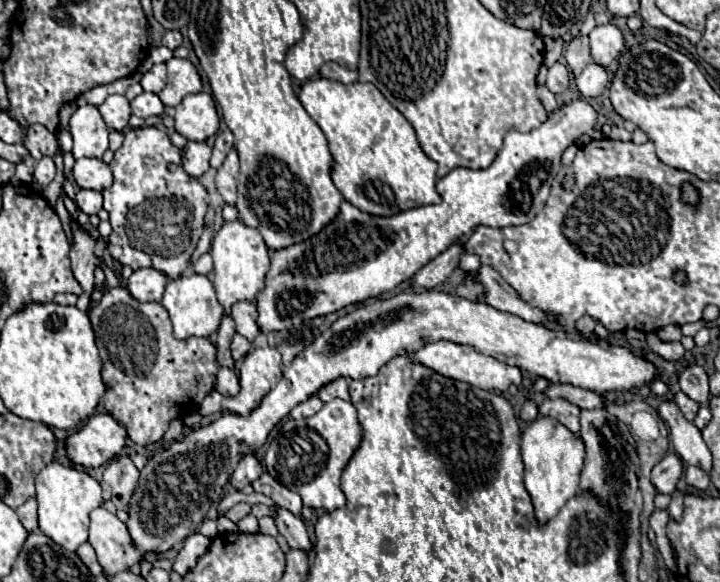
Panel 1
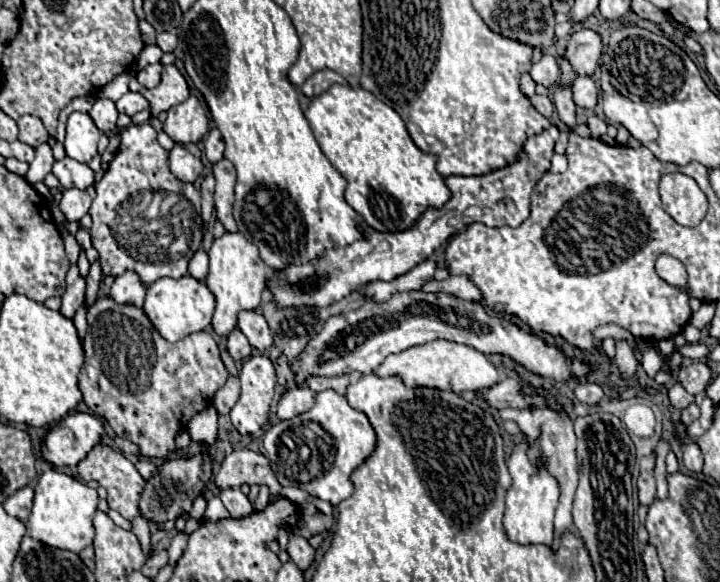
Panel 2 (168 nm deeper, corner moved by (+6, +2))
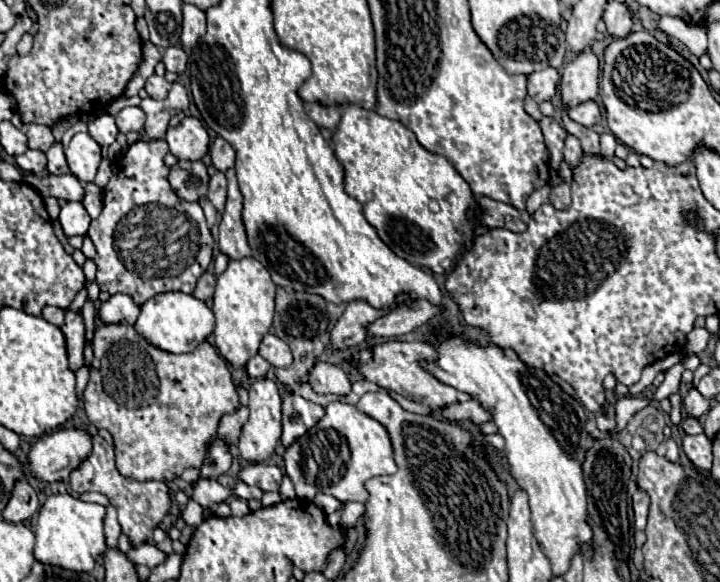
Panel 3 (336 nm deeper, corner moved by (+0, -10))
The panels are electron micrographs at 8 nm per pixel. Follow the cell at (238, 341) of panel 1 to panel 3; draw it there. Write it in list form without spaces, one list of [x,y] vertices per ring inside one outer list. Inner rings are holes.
[[[255,356],[255,358],[251,358],[251,360],[247,362],[247,372],[249,372],[249,376],[251,376],[253,380],[265,378],[269,370],[271,370],[271,364],[269,364],[265,358],[261,358],[261,356]]]

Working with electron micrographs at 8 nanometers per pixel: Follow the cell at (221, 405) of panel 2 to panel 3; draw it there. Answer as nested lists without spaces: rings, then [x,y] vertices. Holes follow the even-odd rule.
[[[239,406],[237,412],[223,416],[221,422],[219,422],[219,432],[217,432],[219,438],[225,444],[237,444],[241,428],[247,422],[247,416],[249,416],[249,408],[247,406]]]

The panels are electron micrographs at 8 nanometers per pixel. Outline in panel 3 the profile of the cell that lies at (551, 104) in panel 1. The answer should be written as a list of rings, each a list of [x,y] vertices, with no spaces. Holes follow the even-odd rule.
[[[541,116],[539,126],[541,126],[541,130],[543,130],[545,144],[547,144],[549,154],[551,154],[551,168],[553,168],[553,170],[559,170],[559,166],[561,166],[561,162],[563,162],[563,142],[565,142],[565,138],[567,138],[569,134],[567,134],[567,130],[565,130],[555,118]]]

